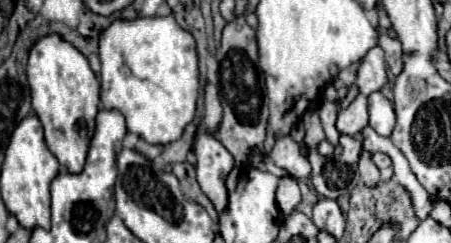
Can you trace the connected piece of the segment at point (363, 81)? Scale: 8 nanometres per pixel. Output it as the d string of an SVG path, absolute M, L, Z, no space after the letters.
M373 47L363 57L363 65L359 67L355 83L363 95L371 95L375 91L381 91L389 83L385 53L381 47Z

